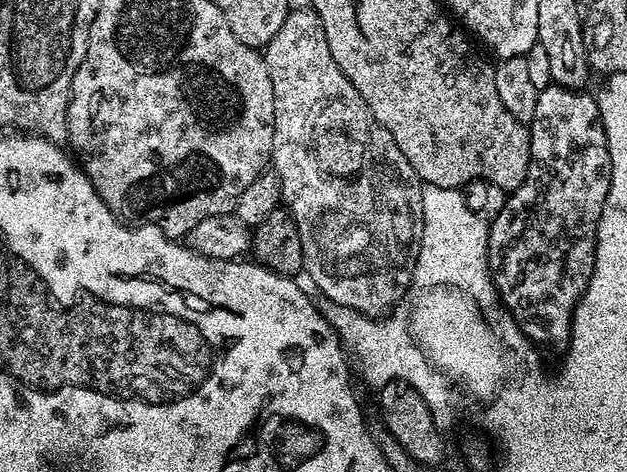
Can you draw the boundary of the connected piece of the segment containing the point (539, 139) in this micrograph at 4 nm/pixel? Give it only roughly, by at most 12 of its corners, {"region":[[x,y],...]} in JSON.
{"region":[[549,84],[487,230],[499,300],[566,346],[611,160],[599,103]]}

